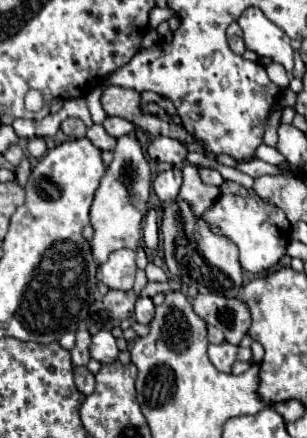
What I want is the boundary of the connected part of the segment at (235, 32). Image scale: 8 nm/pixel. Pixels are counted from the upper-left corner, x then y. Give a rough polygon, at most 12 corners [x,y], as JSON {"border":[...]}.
{"border":[[233,22],[227,28],[227,42],[235,54],[245,52],[241,28]]}

